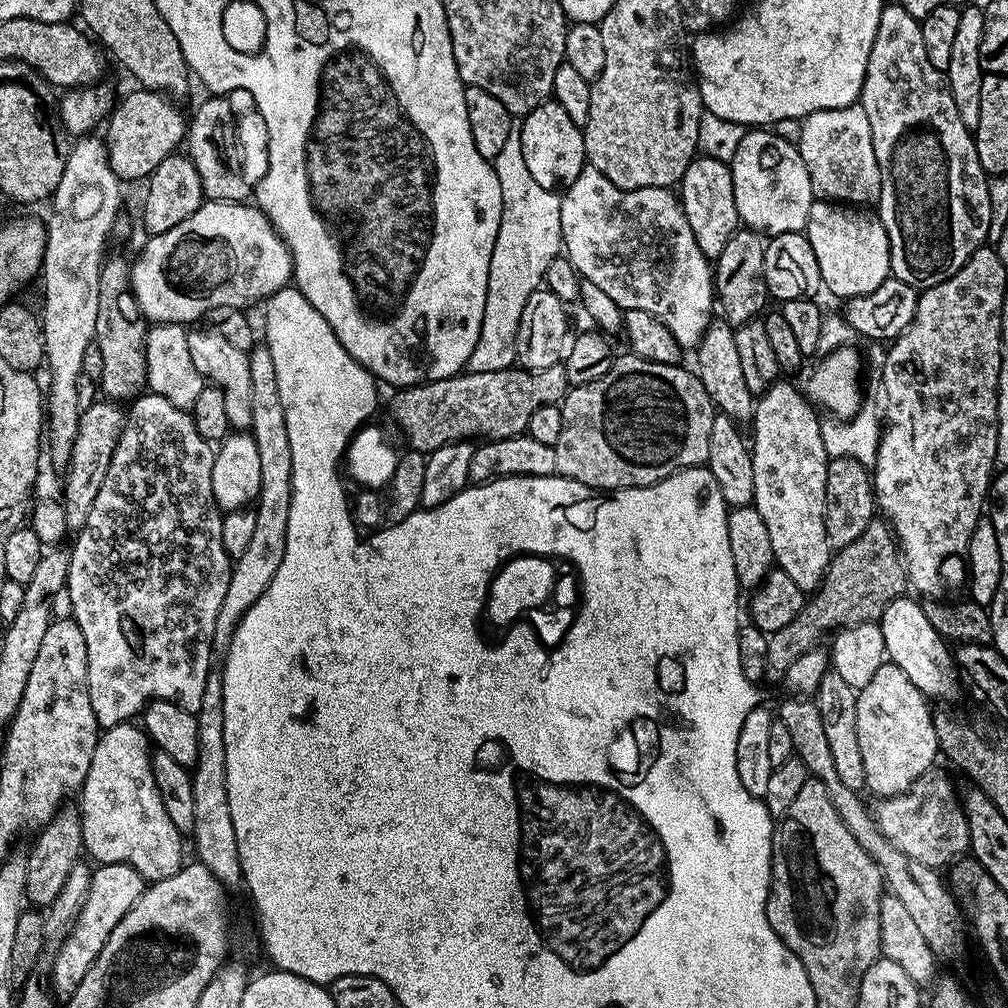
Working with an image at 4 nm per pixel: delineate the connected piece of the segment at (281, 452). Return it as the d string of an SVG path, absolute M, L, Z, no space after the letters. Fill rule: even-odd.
M256 346L248 352L250 362L251 402L254 414L252 415L251 434L254 446L258 446L258 459L262 465L262 486L260 495L254 501L254 534L242 558L238 558L232 565L230 586L226 586L226 598L222 598L222 606L218 610L218 618L214 622L212 646L217 653L227 653L228 643L232 640L240 620L262 598L266 586L278 574L278 566L282 566L282 554L286 554L286 518L290 518L290 494L292 493L292 471L290 470L290 434L286 434L286 414L282 410L282 398L278 398L278 373L274 371L274 357L266 346Z

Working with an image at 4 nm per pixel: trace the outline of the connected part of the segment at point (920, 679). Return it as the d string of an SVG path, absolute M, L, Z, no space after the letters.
M902 595L896 600L891 600L885 606L878 621L882 636L886 638L887 659L896 664L902 670L906 670L906 676L918 690L929 698L944 700L959 690L960 684L956 681L958 664L954 659L954 652L950 649L949 641L930 626L930 618L926 618L923 607L919 603L908 600L907 595Z

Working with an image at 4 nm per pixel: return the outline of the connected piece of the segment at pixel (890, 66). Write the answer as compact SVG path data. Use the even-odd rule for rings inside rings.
M899 2L885 3L882 14L878 18L878 34L874 34L874 46L870 50L870 58L866 62L866 74L864 85L860 91L858 101L866 110L866 118L870 118L870 134L874 142L874 158L878 158L878 170L880 171L880 198L878 201L878 218L888 235L890 242L890 272L893 277L906 282L911 288L923 290L930 286L938 286L946 278L958 274L962 266L989 239L990 230L990 190L988 182L989 173L985 172L982 162L978 162L978 150L973 133L962 122L958 115L958 106L954 106L954 94L950 90L945 73L939 72L934 66L930 66L930 58L926 58L926 46L922 43L922 30L920 21L904 9Z

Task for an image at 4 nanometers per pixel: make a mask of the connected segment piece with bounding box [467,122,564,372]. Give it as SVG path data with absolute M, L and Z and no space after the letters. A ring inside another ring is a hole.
M514 122L510 126L510 135L497 154L494 167L498 174L498 186L502 186L502 218L498 226L498 238L494 242L494 254L490 254L490 274L486 286L486 310L482 314L482 330L478 334L478 342L474 346L474 354L470 354L467 371L489 372L511 368L516 364L516 335L518 322L522 322L522 306L526 306L526 298L534 294L536 289L545 283L544 275L554 257L561 255L564 239L562 238L562 218L560 217L560 196L549 185L539 184L530 178L530 170L526 170L526 158L522 158L522 142L520 141L520 124Z

